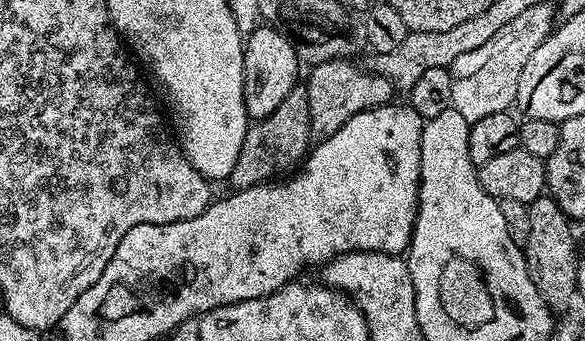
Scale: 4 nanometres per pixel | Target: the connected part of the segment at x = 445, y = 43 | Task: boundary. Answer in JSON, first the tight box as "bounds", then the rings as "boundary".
{"bounds":[372,16,492,92],"boundary":[[[479,16],[473,22],[465,22],[448,32],[415,30],[407,33],[404,44],[400,44],[397,50],[387,54],[375,53],[373,55],[372,69],[374,73],[384,75],[387,80],[394,83],[395,87],[402,89],[403,86],[403,91],[409,92],[416,84],[416,80],[420,80],[420,76],[424,76],[424,72],[428,72],[430,68],[440,68],[441,66],[450,68],[453,67],[458,56],[481,51],[492,34],[492,30],[490,32],[486,27],[486,20],[485,17]]]}

